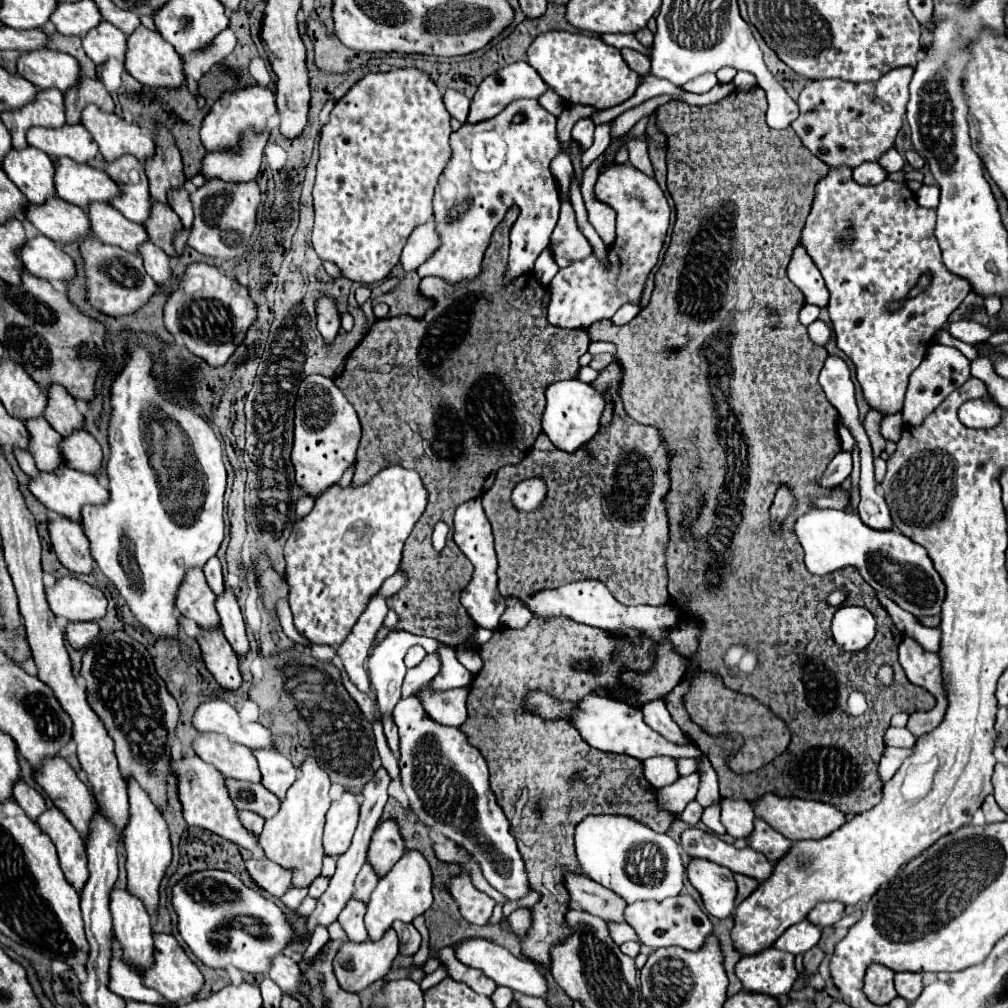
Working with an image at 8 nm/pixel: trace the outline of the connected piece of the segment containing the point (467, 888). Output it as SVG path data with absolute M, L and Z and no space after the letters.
M466 870L460 872L460 876L452 878L452 886L450 892L454 896L454 900L458 902L458 908L462 912L462 916L476 924L476 926L486 926L490 916L492 916L492 908L494 902L490 896L478 892L472 884L470 884L470 876Z

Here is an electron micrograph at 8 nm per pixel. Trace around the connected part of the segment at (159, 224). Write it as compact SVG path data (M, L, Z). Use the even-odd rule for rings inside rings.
M152 202L150 216L148 216L146 224L142 224L142 226L144 226L150 242L154 242L158 248L162 248L168 256L174 256L172 236L180 228L180 218L168 204Z

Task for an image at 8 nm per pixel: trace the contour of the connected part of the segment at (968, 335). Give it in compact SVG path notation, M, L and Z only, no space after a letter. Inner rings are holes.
M959 320L948 325L950 334L967 344L975 344L986 341L992 334L1004 330L990 331L986 326L978 324L973 320Z

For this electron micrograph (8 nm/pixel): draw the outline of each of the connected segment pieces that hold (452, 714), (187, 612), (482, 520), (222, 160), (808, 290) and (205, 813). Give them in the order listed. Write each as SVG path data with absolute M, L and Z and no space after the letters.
M424 684L414 696L422 700L426 716L436 724L460 726L466 720L466 696L468 688L436 690L432 684Z
M188 568L182 584L178 586L176 608L182 616L194 620L200 628L216 628L220 626L220 618L216 612L216 594L204 580L200 568Z
M480 498L464 502L462 506L458 506L456 516L454 516L454 542L466 554L466 558L474 564L474 576L472 576L470 584L466 586L466 590L460 594L460 602L462 602L468 615L477 626L494 630L499 624L502 612L504 612L504 598L496 590L498 560L496 560L496 550L494 550L494 538L492 538L490 522L486 520L486 514L482 510Z
M248 128L240 136L240 144L236 152L208 152L202 158L200 174L206 180L226 180L234 184L256 180L260 172L262 152L270 138L270 130L264 128L262 132Z
M796 246L792 260L788 264L788 278L802 290L808 304L824 308L830 300L828 288L822 280L820 270L814 266L810 256L804 252L802 246Z
M188 754L178 762L170 760L170 768L172 768L172 774L176 774L178 778L178 800L182 802L182 814L188 826L210 830L248 850L254 850L258 846L258 838L250 836L250 832L240 824L238 812L226 792L224 776L220 772L216 772L210 764L200 760L196 754Z

